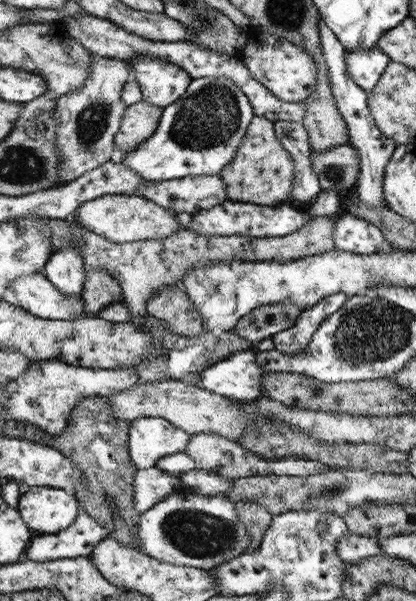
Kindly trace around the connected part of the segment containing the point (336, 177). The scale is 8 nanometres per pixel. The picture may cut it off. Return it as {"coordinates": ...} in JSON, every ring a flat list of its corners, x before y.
{"coordinates":[[350,144,313,151,312,167,325,190,353,191,360,176,360,155]]}

